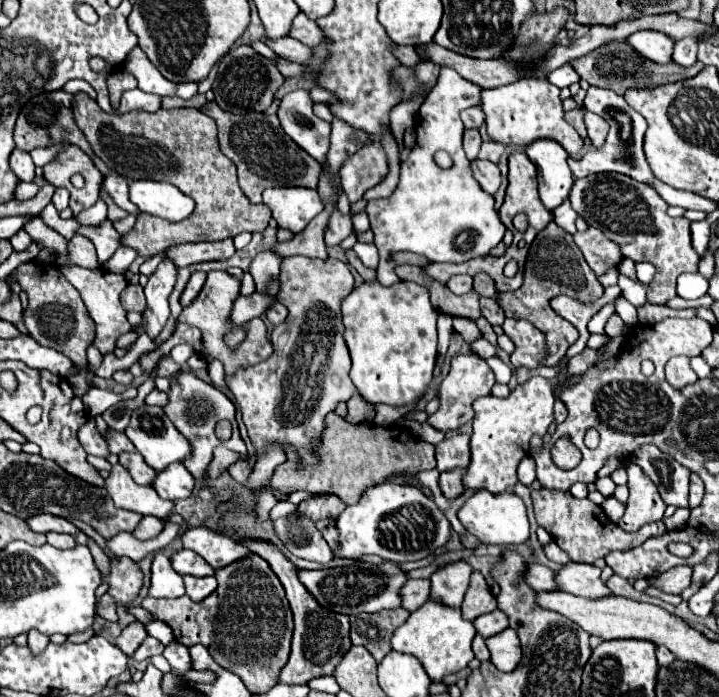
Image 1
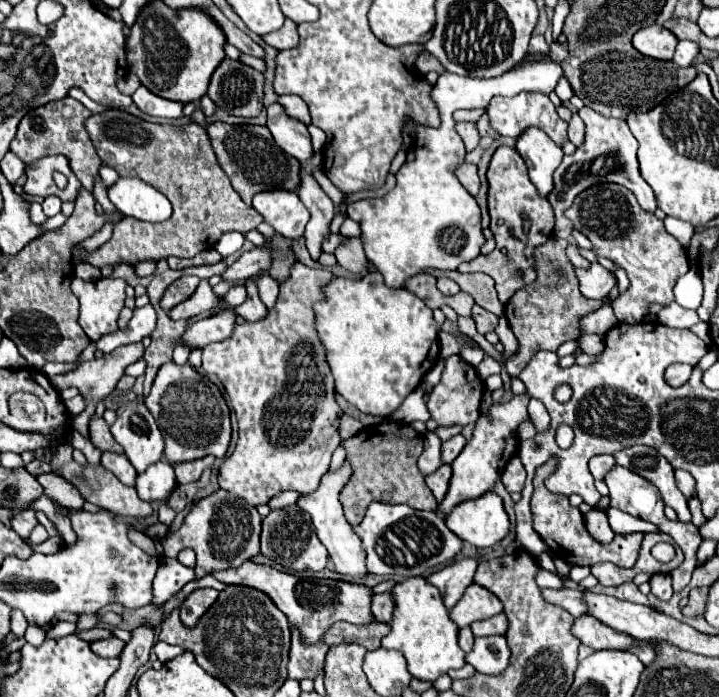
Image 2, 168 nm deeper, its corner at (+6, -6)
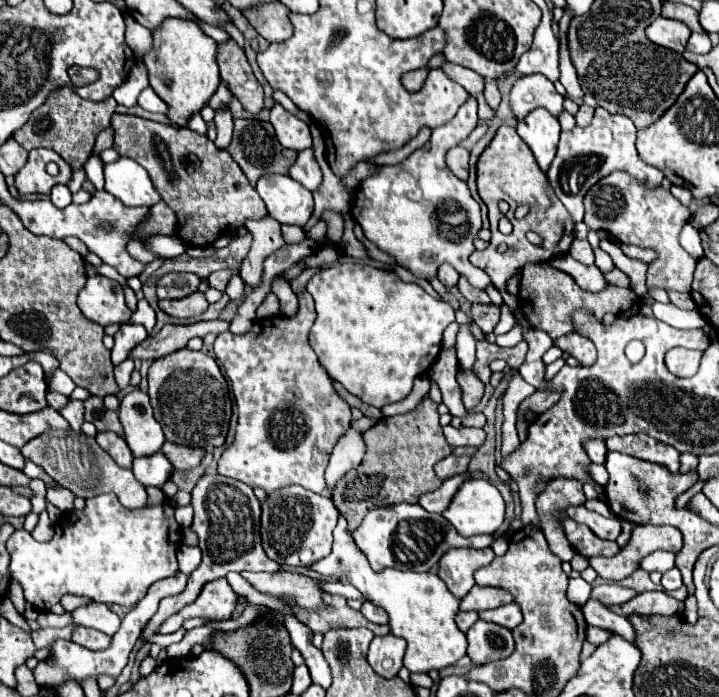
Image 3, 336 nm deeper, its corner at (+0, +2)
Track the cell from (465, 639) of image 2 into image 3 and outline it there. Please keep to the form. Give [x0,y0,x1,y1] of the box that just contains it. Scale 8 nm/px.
[455,611,479,633]

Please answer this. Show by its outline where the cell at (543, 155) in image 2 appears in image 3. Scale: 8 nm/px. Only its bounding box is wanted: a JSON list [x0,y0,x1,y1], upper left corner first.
[517,109,559,171]

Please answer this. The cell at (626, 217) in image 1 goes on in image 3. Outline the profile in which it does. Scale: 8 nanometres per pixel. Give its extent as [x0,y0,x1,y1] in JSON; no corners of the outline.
[585,171,695,293]

